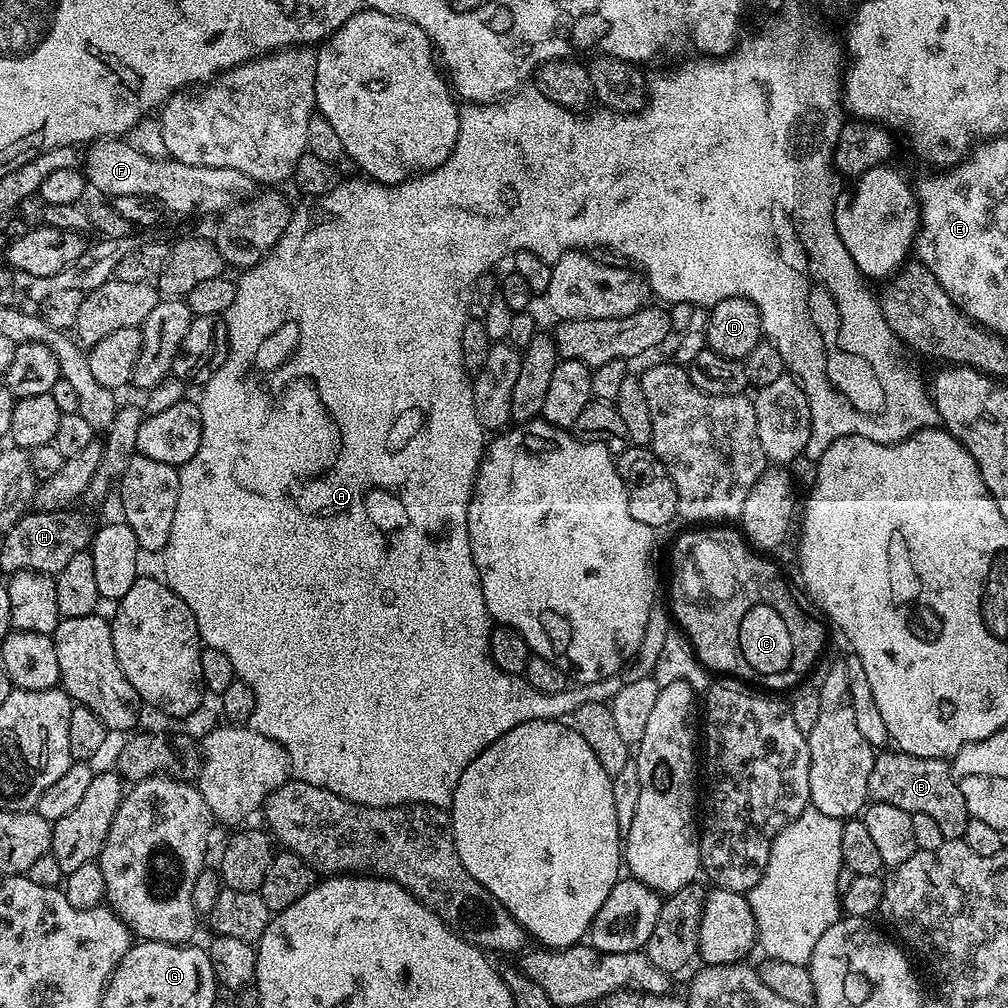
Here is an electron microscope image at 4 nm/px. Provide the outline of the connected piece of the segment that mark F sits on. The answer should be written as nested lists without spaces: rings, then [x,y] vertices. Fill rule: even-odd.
[[[101,138],[87,145],[88,153],[84,156],[82,171],[88,178],[89,185],[93,189],[97,188],[97,193],[108,198],[125,196],[126,194],[138,194],[139,196],[152,196],[159,200],[165,209],[172,212],[192,212],[195,208],[200,208],[204,216],[211,212],[223,214],[236,204],[242,204],[246,200],[257,195],[257,181],[250,178],[250,174],[242,174],[242,170],[230,170],[230,166],[190,166],[186,162],[178,162],[171,158],[155,160],[152,156],[147,156],[144,152],[139,152],[132,144],[127,144],[124,138]]]

